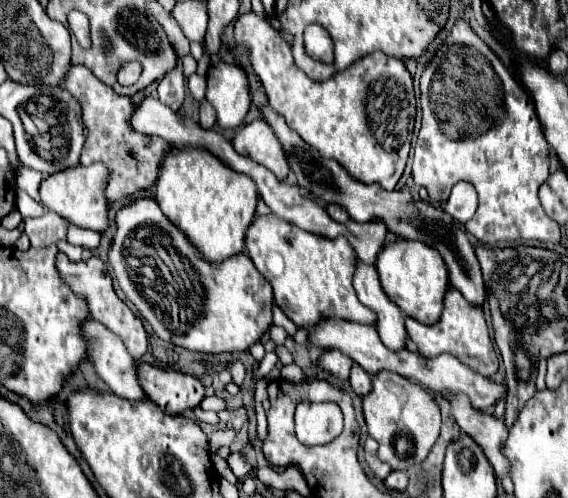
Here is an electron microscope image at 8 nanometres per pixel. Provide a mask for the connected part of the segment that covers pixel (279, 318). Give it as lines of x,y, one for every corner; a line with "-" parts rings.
274,304
274,308
272,308
272,322
276,324
276,326
280,326
280,328
284,328
286,332
288,332
288,336
292,338
294,336
294,332
296,332
296,326
288,320
288,316
282,312
282,310
278,310
278,306

